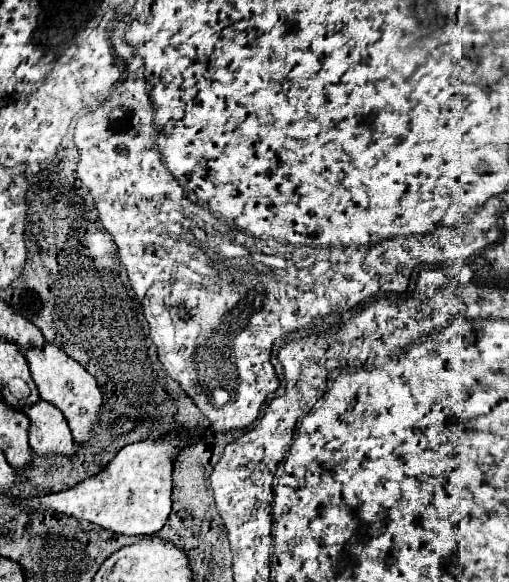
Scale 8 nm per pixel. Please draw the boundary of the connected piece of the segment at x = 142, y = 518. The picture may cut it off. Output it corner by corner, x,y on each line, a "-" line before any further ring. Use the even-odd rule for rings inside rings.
173,434
157,442
145,440
129,444
107,464
107,468
101,474
59,494
49,494
31,500
29,506
63,512
79,520
89,520
117,534
127,536
155,534
165,526
167,516
171,512
171,470
173,470
171,460
175,456
179,442
181,438

